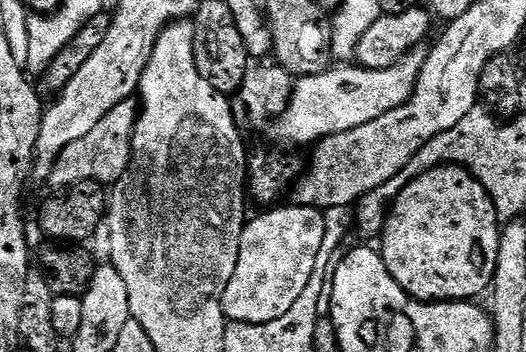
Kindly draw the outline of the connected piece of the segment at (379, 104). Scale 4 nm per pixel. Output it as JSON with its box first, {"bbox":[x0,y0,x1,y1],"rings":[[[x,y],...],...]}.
{"bbox":[270,46,428,149],"rings":[[[418,46],[390,69],[336,65],[317,75],[297,78],[288,108],[274,120],[270,132],[288,146],[285,148],[300,149],[296,147],[315,145],[331,135],[358,129],[358,125],[370,125],[370,121],[378,121],[378,117],[386,117],[386,113],[410,101],[427,57],[428,51]]]}

